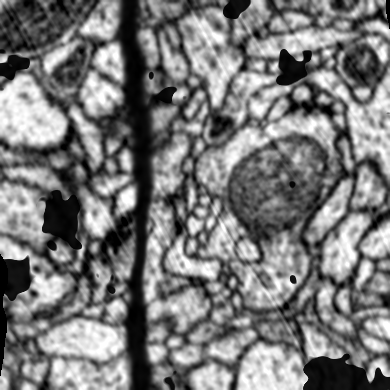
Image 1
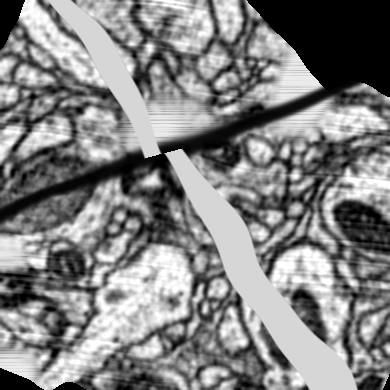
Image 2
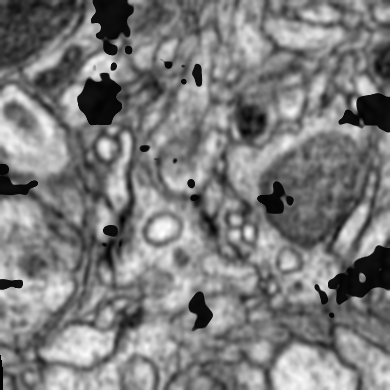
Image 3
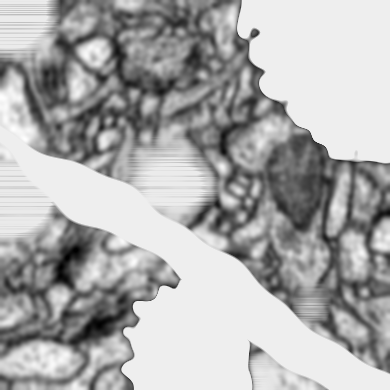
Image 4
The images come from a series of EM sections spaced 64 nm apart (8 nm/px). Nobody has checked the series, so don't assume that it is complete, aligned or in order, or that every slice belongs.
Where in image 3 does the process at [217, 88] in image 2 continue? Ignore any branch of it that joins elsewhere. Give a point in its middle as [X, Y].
[231, 353]

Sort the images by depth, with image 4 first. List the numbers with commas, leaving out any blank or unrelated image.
4, 1, 3, 2

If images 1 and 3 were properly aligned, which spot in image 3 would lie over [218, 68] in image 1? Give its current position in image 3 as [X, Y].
[250, 61]

